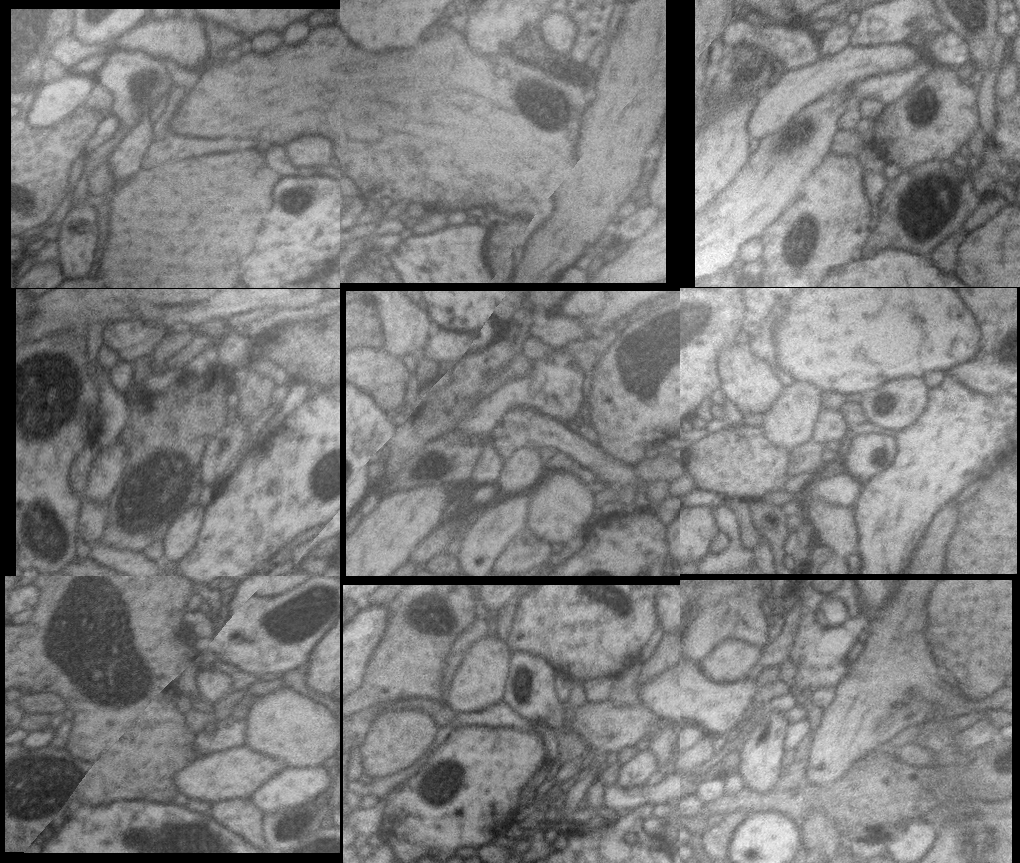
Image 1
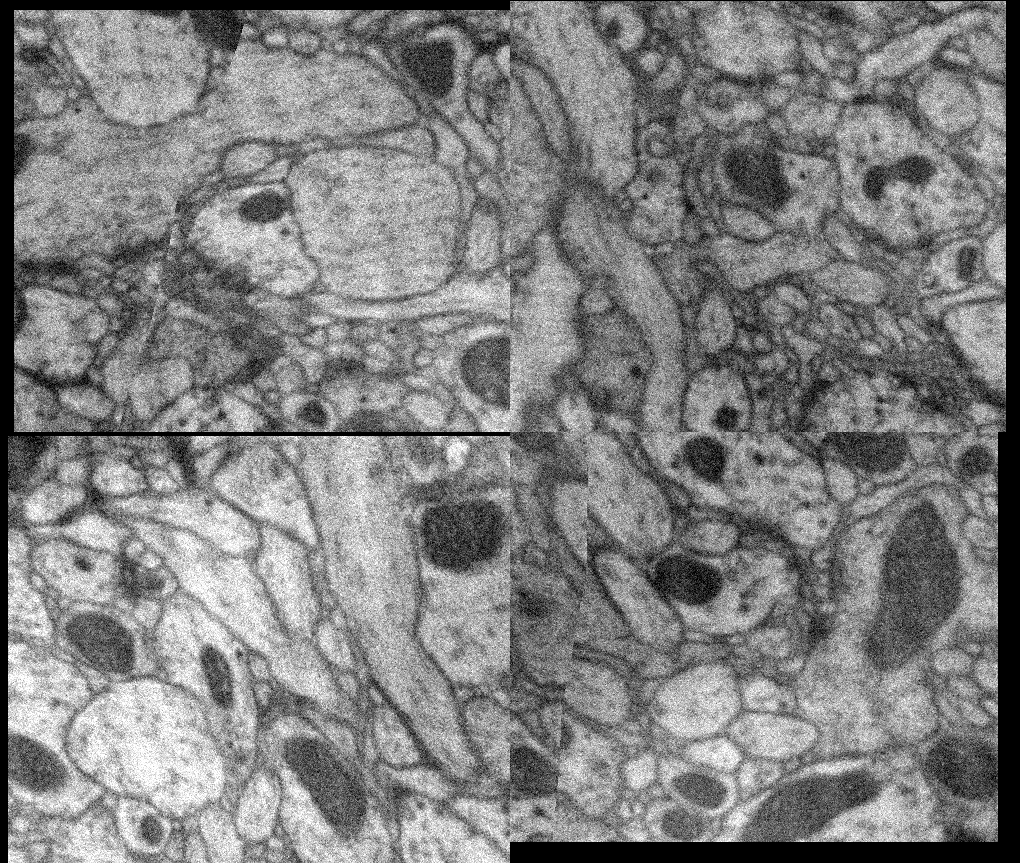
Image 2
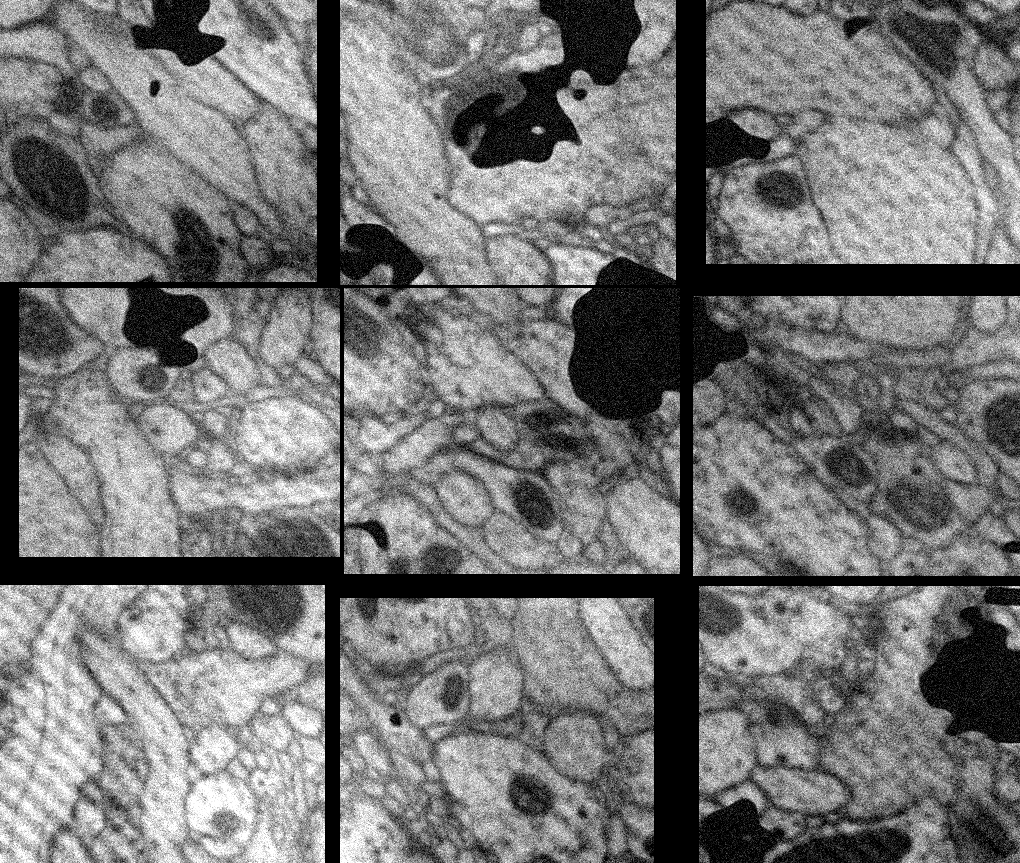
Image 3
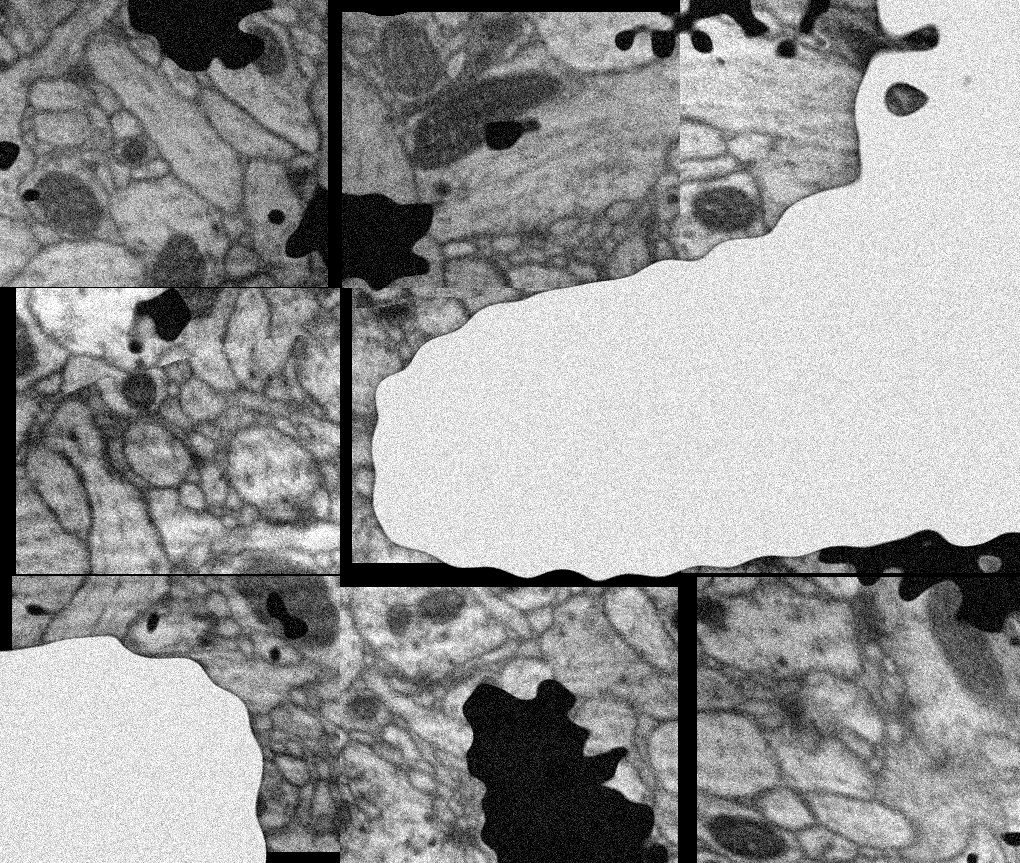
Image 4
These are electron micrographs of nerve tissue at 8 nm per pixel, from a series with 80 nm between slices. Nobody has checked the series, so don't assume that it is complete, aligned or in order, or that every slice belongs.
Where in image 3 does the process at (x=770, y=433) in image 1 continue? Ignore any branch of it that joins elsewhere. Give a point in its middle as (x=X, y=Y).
(x=231, y=360)

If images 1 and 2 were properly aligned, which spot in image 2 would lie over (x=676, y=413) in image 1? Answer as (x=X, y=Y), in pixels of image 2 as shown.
(x=320, y=857)

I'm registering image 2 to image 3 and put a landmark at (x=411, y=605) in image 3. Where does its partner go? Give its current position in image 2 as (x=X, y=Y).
(x=919, y=189)

